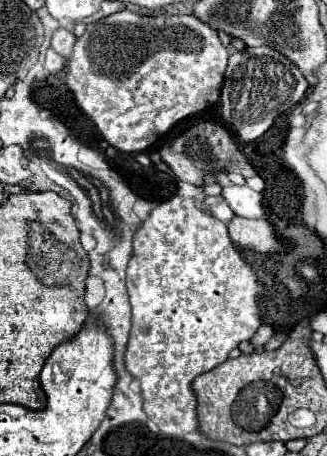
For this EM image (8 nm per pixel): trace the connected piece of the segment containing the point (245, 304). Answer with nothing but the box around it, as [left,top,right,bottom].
[124,196,264,438]

